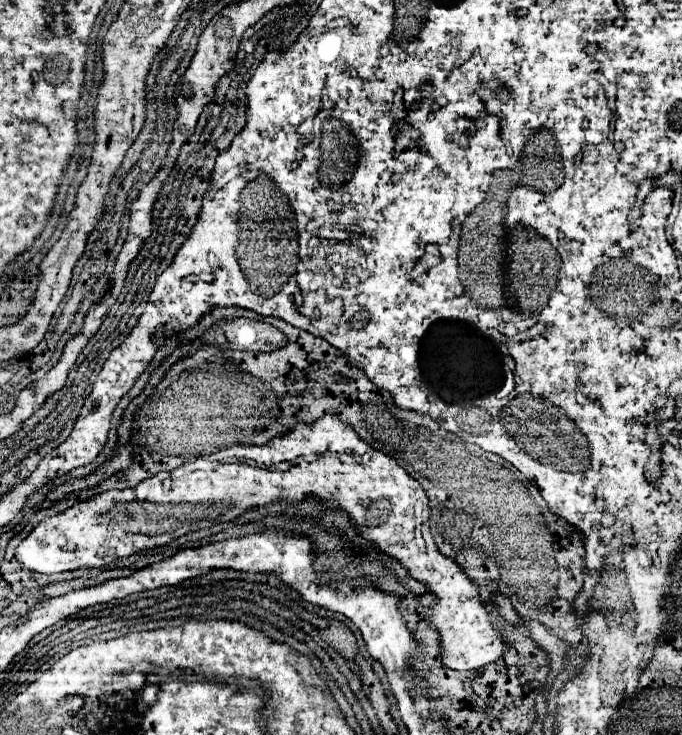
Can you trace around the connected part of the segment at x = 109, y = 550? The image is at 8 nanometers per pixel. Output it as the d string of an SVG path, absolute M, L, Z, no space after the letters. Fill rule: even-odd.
M326 415L324 419L312 425L296 425L294 431L290 431L284 437L272 439L272 443L264 447L236 445L232 449L222 449L218 453L198 457L194 463L196 465L204 463L206 469L200 471L198 467L192 467L194 469L192 473L210 473L210 475L154 475L142 481L134 489L106 491L90 501L76 503L68 511L54 515L46 519L44 523L40 523L18 545L14 557L24 567L38 571L38 573L62 573L62 571L76 571L76 569L88 569L88 567L104 569L116 559L130 557L146 549L164 547L182 535L208 529L214 523L234 521L236 517L240 517L242 513L254 507L264 507L270 503L278 503L282 499L288 503L300 503L304 501L304 497L312 495L324 501L328 507L348 513L356 533L362 539L366 539L370 547L402 563L408 575L424 583L428 591L438 599L436 605L430 607L428 619L438 631L440 659L444 667L456 669L456 671L470 671L470 669L480 669L492 663L492 633L498 633L498 629L488 621L488 605L480 601L478 587L464 575L462 567L454 559L444 557L436 549L432 533L430 533L430 525L428 525L430 507L428 507L422 485L410 475L406 475L406 471L398 467L394 459L390 459L382 451L372 451L372 447L360 441L358 435L354 435L354 431L342 425L336 417Z

